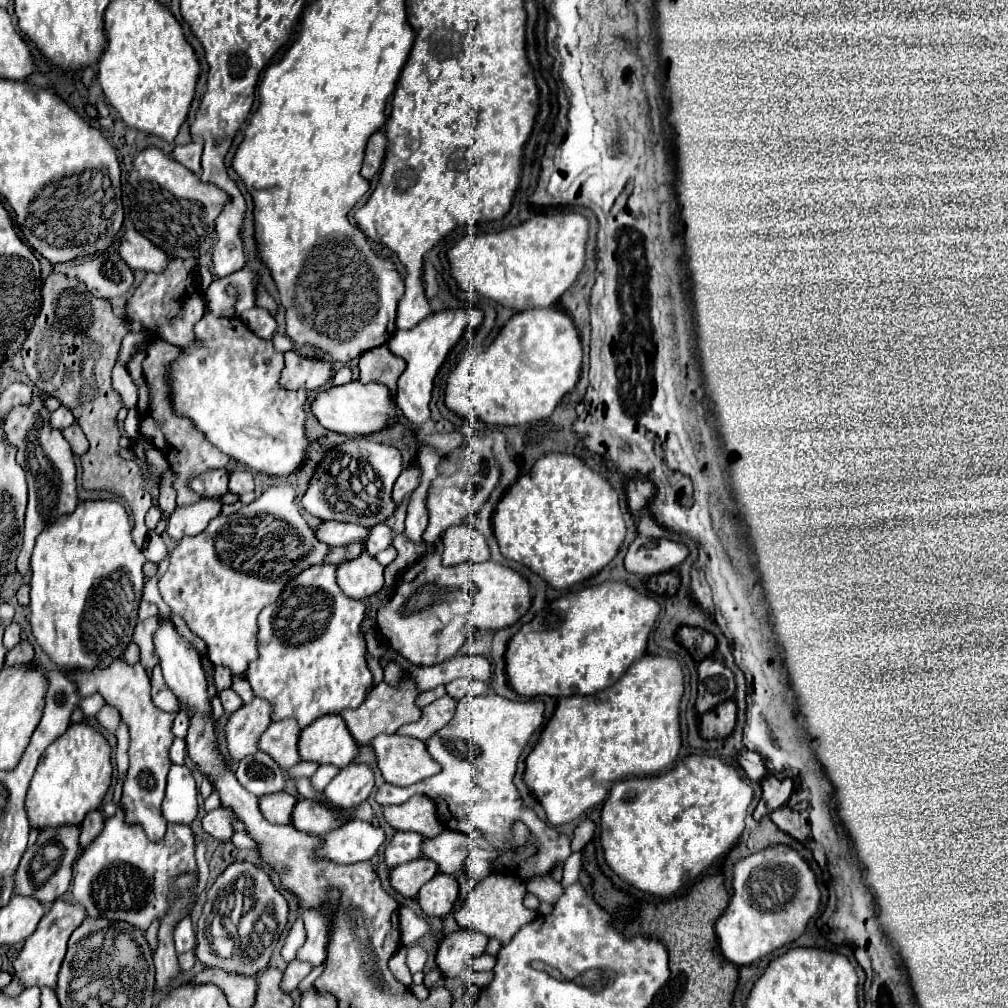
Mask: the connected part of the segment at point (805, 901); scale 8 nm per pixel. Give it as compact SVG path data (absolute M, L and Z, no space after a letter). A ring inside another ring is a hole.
M769 846L739 860L733 868L733 896L715 924L723 956L745 966L799 938L807 920L819 908L819 888L813 870L789 846Z

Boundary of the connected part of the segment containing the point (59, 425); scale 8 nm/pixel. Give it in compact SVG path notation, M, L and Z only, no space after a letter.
M59 406L55 412L51 412L51 420L49 420L51 428L63 430L63 428L71 426L73 422L75 422L75 418L73 418L73 414L71 414L71 412L69 412L65 406Z

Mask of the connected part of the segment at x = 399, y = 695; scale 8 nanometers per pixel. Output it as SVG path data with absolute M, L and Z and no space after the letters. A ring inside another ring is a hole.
M405 680L399 688L393 688L382 681L373 688L373 692L367 696L367 700L363 700L363 704L359 708L343 710L341 716L347 724L347 728L351 728L351 734L355 736L355 740L359 744L369 744L369 740L373 740L377 734L395 734L399 726L419 720L421 710L415 706L417 694L419 692L417 692L413 680Z

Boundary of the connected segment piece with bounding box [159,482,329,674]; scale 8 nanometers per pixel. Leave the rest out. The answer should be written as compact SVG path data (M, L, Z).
M291 484L269 486L255 502L243 506L237 514L217 516L211 520L205 532L183 538L169 556L169 570L159 580L159 590L173 612L177 612L177 602L189 614L189 628L197 634L209 652L213 664L227 666L233 674L243 674L247 664L257 656L257 616L267 606L279 598L283 584L309 568L311 564L321 564L329 546L315 538L315 532L299 514L295 504L295 490Z

